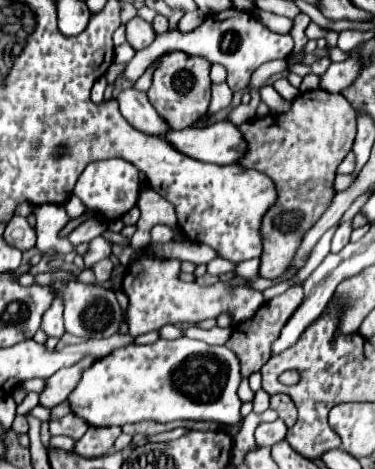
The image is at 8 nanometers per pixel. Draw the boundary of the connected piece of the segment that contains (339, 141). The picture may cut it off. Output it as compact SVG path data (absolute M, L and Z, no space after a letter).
M315 89L301 93L293 101L291 111L253 117L239 129L249 141L249 149L239 165L265 173L277 189L277 201L267 209L267 215L263 215L263 253L259 257L259 277L275 279L287 269L305 231L323 215L335 197L335 171L353 147L357 119L353 107L341 93L331 95L323 89Z

